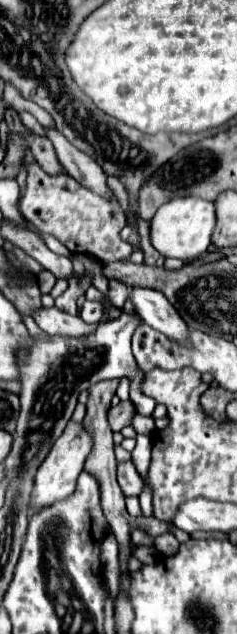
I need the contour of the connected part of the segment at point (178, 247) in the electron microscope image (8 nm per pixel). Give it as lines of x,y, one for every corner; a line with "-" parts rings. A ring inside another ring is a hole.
179,198
169,200
159,208
151,220
151,244
165,258
179,258
191,262
207,252
211,244
211,234
215,228
215,204
201,198

